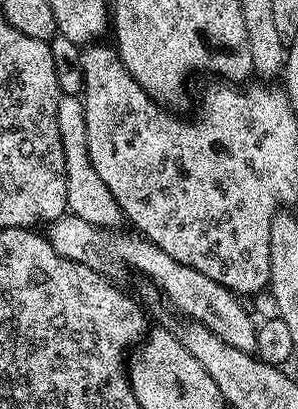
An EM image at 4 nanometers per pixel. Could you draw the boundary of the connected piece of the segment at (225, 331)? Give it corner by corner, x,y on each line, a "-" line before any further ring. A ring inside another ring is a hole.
69,214
61,216
59,220
51,220
48,225
48,239
56,254
86,264
101,273
107,271
106,264
110,268
135,268
166,295
167,302
180,315
186,316
182,318
195,324
203,324
212,334
228,342
228,346
236,346
236,350
253,353
257,349
258,328
241,304
243,301
235,293
220,286
220,282
212,282
212,278
200,274
200,270
192,270
192,266
176,262
172,254
164,254
164,250
160,250
160,246
156,246
151,240
136,234
125,236
124,233
122,230
97,228
84,222
84,218

